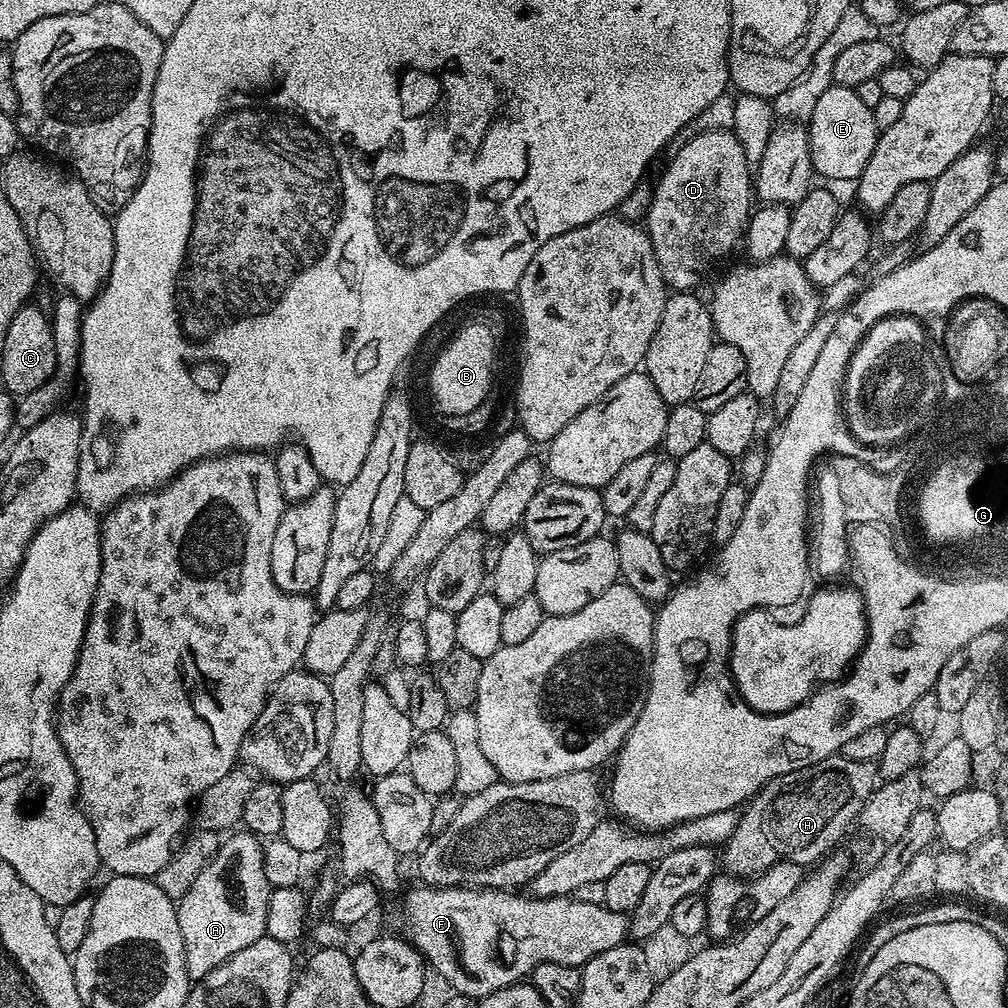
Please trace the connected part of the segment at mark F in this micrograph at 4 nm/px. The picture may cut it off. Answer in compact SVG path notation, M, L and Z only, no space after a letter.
M419 886L420 888L412 888L408 893L404 896L404 905L400 908L400 924L404 927L403 935L406 937L409 944L413 944L416 949L420 951L421 956L424 957L425 961L430 965L431 971L432 968L437 972L438 975L441 976L442 979L445 980L446 983L452 987L451 991L453 993L459 994L461 996L471 996L473 998L483 998L485 996L489 996L490 994L494 994L494 990L502 990L506 986L510 986L511 984L519 984L525 978L531 977L532 969L538 967L540 964L545 964L546 962L554 962L558 966L570 966L571 968L583 968L586 962L590 962L590 958L594 958L598 954L603 954L606 950L614 950L614 946L618 946L619 944L625 943L629 939L628 934L628 922L629 917L622 912L615 912L614 910L610 910L609 908L605 908L603 903L596 902L596 904L591 904L588 900L576 900L580 898L573 898L572 896L555 896L554 898L538 898L534 895L523 894L524 896L519 896L521 893L516 890L501 890L498 888L434 888L431 886Z

